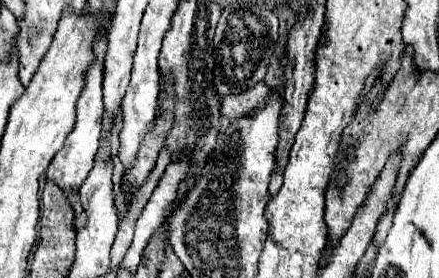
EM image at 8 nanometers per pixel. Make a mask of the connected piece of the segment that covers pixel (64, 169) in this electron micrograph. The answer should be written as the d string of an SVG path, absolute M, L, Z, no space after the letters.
M103 36L101 40L95 42L95 62L93 66L87 70L87 82L85 82L85 90L77 102L77 122L71 130L71 134L65 140L65 146L57 152L57 156L51 160L45 176L47 180L51 180L53 184L57 184L63 194L67 196L69 206L75 212L83 212L81 208L81 200L79 200L79 188L85 182L85 178L89 176L89 170L93 168L95 162L95 154L99 148L99 132L101 132L101 118L103 118L103 92L101 92L101 82L103 82L103 58L105 58L105 50L107 50L107 38Z

